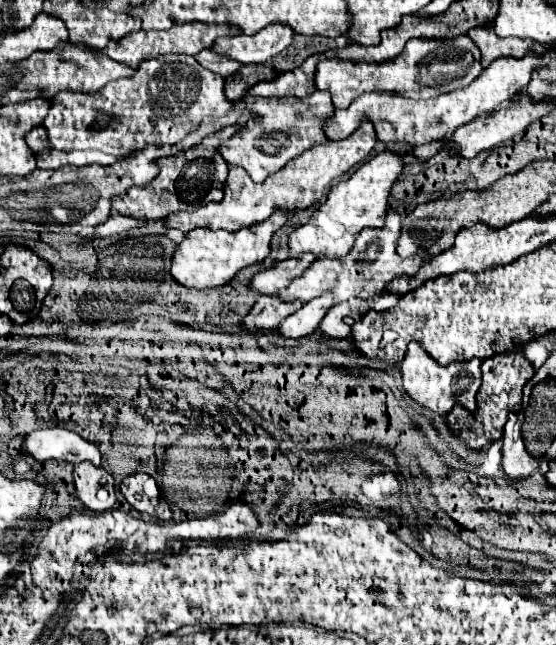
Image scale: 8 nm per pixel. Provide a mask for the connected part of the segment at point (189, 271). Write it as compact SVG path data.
M274 209L274 213L256 225L238 229L238 231L212 231L208 227L198 227L186 235L186 239L178 245L178 251L174 253L174 261L170 267L170 273L176 281L180 281L186 287L196 289L208 289L216 285L228 283L240 269L264 261L270 255L270 239L272 235L288 221L288 217L294 211L288 209Z

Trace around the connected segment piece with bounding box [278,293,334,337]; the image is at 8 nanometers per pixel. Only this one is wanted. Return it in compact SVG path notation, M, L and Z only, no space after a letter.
M326 293L322 297L316 297L302 305L296 313L288 315L280 325L278 331L288 337L302 337L302 335L312 335L318 323L324 319L324 313L334 305L332 293Z

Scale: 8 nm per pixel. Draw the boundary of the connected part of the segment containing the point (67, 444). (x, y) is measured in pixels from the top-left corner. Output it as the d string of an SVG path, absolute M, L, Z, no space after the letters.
M62 427L38 429L28 433L22 451L26 451L28 455L32 455L42 463L48 459L62 459L74 465L82 461L92 461L94 465L102 465L104 461L96 443L86 441L78 433Z

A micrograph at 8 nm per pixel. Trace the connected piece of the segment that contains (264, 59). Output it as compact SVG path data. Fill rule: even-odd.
M272 23L266 29L258 31L256 35L238 35L238 37L218 37L214 43L214 51L228 55L244 65L250 63L268 63L272 61L280 51L284 51L292 39L294 29L284 23Z

